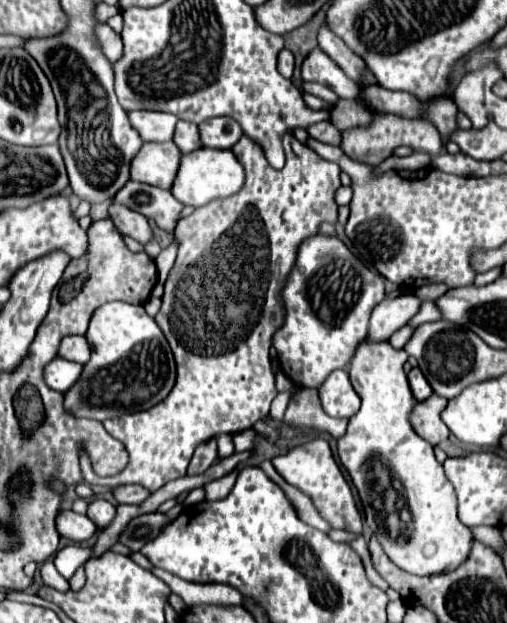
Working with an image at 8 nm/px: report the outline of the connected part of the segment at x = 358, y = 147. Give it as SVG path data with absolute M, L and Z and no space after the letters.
M377 113L373 123L367 129L361 127L361 129L345 131L341 141L341 149L349 153L349 157L363 163L373 163L373 165L379 165L381 161L385 161L391 155L391 151L399 145L405 145L405 147L411 147L413 151L423 151L429 155L438 155L442 152L441 136L433 123L425 119L403 119L395 115L385 115L385 113Z

